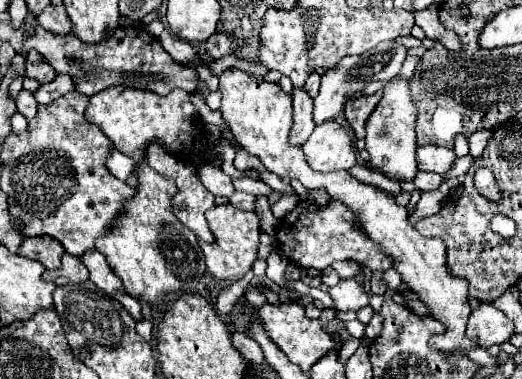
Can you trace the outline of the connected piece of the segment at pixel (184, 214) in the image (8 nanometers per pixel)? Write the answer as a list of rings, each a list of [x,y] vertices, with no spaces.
[[[155,142],[149,144],[149,148],[147,148],[147,164],[149,164],[155,172],[173,178],[173,182],[175,182],[175,186],[177,186],[177,194],[173,196],[175,216],[177,216],[189,230],[193,230],[201,240],[213,242],[215,238],[213,238],[213,234],[211,234],[211,230],[209,230],[209,226],[207,226],[205,210],[209,210],[209,208],[215,206],[215,196],[201,184],[201,180],[197,178],[195,166],[189,164],[187,160],[183,160],[183,158],[175,158],[173,154],[165,152],[165,150],[163,150],[159,144],[155,144]]]

